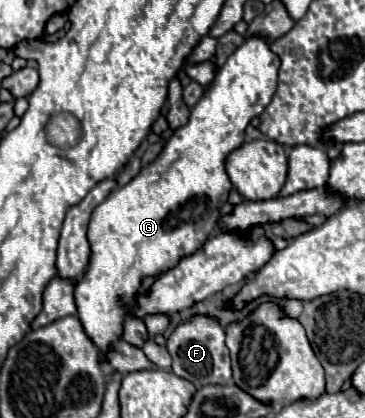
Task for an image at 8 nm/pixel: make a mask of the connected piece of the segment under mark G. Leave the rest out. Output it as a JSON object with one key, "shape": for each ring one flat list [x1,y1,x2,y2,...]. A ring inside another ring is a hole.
{"shape":[[246,39,216,73,208,91,192,109,190,121,172,133,162,153,150,165,142,167,142,171,130,183,112,189,110,195,92,211,88,227,90,261,84,275,78,279,78,285,74,285,74,299,82,327,90,341,94,341,102,357,106,355,106,349,110,349,110,345,122,335,122,325,130,315,130,305,134,305,134,297,138,297,142,279,158,277,166,273,166,269,178,265,182,257,196,253,198,245,204,245,216,229,220,207,228,201,228,193,232,189,228,173,224,169,224,161,234,149,244,143,244,129,248,127,252,117,258,117,270,103,276,91,278,67,280,59,270,51,266,39]]}

